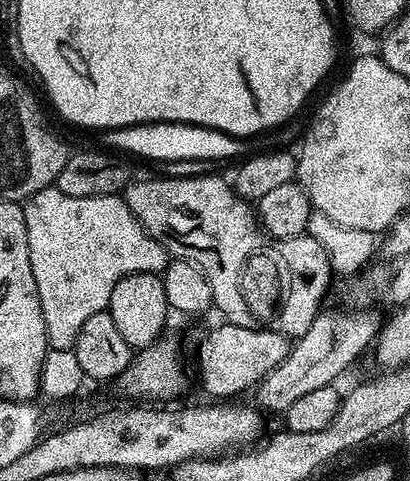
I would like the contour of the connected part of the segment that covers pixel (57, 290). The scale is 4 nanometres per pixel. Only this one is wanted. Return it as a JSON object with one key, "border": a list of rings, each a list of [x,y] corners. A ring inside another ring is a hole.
{"border":[[[49,187],[33,194],[22,205],[23,217],[25,218],[25,230],[27,231],[27,241],[29,242],[29,262],[33,266],[33,282],[37,282],[37,298],[41,298],[41,310],[45,314],[45,330],[47,331],[47,343],[51,348],[65,350],[66,348],[74,349],[77,342],[77,334],[81,334],[81,326],[85,326],[85,321],[93,318],[93,314],[106,312],[109,306],[109,298],[113,298],[113,286],[121,282],[129,274],[138,272],[153,272],[162,274],[167,269],[169,263],[169,254],[150,234],[143,229],[142,222],[129,210],[129,206],[123,201],[122,195],[113,196],[70,196],[61,194],[57,187]]]}

